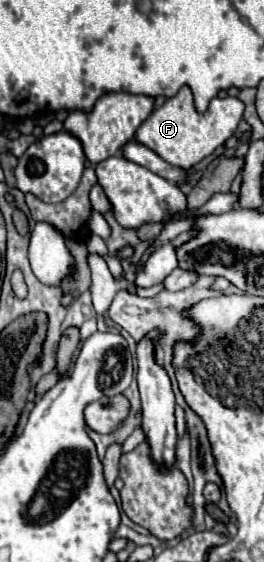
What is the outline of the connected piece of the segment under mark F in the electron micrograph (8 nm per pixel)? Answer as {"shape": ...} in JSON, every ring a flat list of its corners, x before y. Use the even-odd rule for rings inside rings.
{"shape":[[183,87,175,97,167,99,161,107,157,107,137,129,135,141,155,151,161,159,171,163,173,167,189,169,197,165,201,159,211,155,217,147,221,147,237,129,243,117,243,103,237,97,215,97,209,103,209,109,199,115,193,107,193,95,189,87]]}

